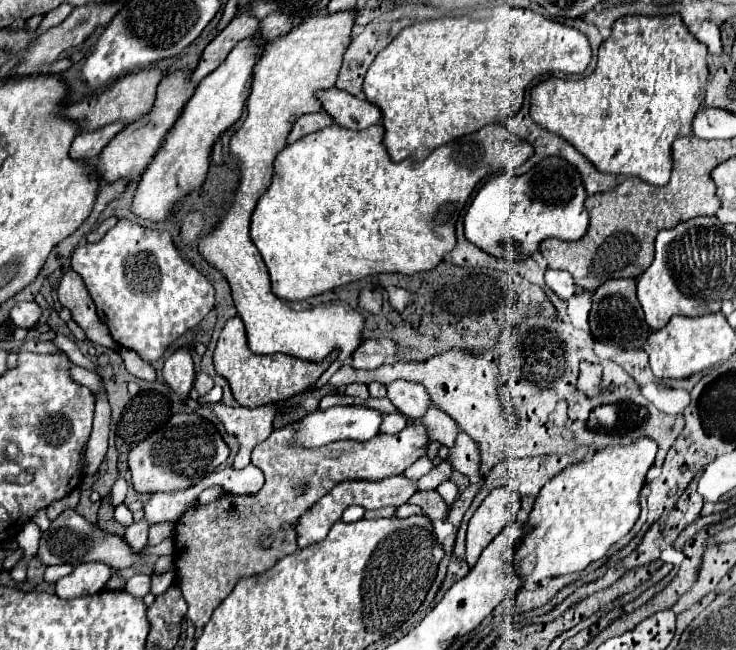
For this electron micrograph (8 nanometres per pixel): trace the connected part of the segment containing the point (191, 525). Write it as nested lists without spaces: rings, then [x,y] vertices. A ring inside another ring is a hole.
[[[286,425],[284,429],[276,429],[270,433],[270,437],[262,443],[258,443],[252,451],[252,465],[264,471],[266,483],[260,491],[252,495],[232,495],[224,493],[220,499],[210,503],[192,501],[182,517],[176,521],[174,527],[174,585],[180,587],[182,597],[188,605],[186,619],[190,619],[196,627],[204,627],[214,607],[220,605],[220,601],[234,589],[234,585],[242,577],[254,577],[268,571],[272,565],[276,565],[282,557],[294,553],[298,549],[296,545],[296,523],[298,519],[320,499],[324,497],[332,487],[336,487],[342,481],[382,481],[386,477],[402,475],[406,467],[410,467],[428,447],[428,439],[424,433],[424,427],[420,425],[408,425],[398,435],[384,435],[378,433],[370,441],[334,441],[324,447],[298,447],[292,445],[292,439],[296,435],[294,425]],[[306,483],[308,489],[300,491],[298,485]],[[264,537],[272,537],[270,547],[262,545]]]

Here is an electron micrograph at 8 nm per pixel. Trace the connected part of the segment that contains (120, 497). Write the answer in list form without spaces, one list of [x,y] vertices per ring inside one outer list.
[[[118,477],[114,487],[112,487],[112,505],[120,505],[126,497],[126,491],[128,491],[128,483],[124,477]]]

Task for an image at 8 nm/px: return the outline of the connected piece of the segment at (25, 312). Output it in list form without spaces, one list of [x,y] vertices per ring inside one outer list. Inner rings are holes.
[[[20,301],[10,311],[10,321],[16,327],[30,329],[32,325],[38,323],[38,319],[40,319],[40,307],[34,301]]]

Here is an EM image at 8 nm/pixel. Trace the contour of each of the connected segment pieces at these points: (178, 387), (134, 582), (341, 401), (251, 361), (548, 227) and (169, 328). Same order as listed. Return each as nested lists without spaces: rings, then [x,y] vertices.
[[[178,349],[176,353],[172,353],[164,361],[162,377],[170,385],[170,389],[182,401],[186,401],[190,391],[192,391],[192,383],[194,383],[194,365],[192,365],[190,351],[188,349]]]
[[[134,575],[126,581],[124,591],[134,597],[144,597],[150,591],[150,575]]]
[[[332,393],[332,395],[322,397],[322,401],[320,401],[320,409],[328,409],[328,407],[334,407],[334,405],[346,405],[346,403],[352,405],[352,403],[354,403],[354,397]]]
[[[232,317],[226,321],[214,349],[216,373],[230,383],[234,399],[244,407],[260,407],[260,405],[284,401],[298,393],[308,391],[310,387],[314,387],[314,383],[320,379],[320,375],[330,367],[334,359],[336,359],[336,353],[330,353],[330,357],[326,357],[326,361],[322,363],[310,363],[290,355],[256,355],[246,345],[244,323],[240,317]]]
[[[546,157],[546,161],[540,161],[540,165],[534,167],[534,173],[520,177],[502,173],[488,179],[464,217],[464,235],[488,255],[524,261],[536,253],[540,243],[548,237],[578,241],[586,235],[590,217],[584,199],[586,191],[582,189],[578,171],[560,157]]]
[[[120,217],[118,223],[98,243],[84,243],[78,247],[72,253],[72,269],[86,283],[86,289],[96,305],[96,313],[110,329],[112,339],[118,345],[136,351],[148,363],[162,357],[170,343],[196,327],[214,307],[214,287],[202,273],[198,273],[178,255],[170,233],[166,229],[142,227],[128,217]]]

